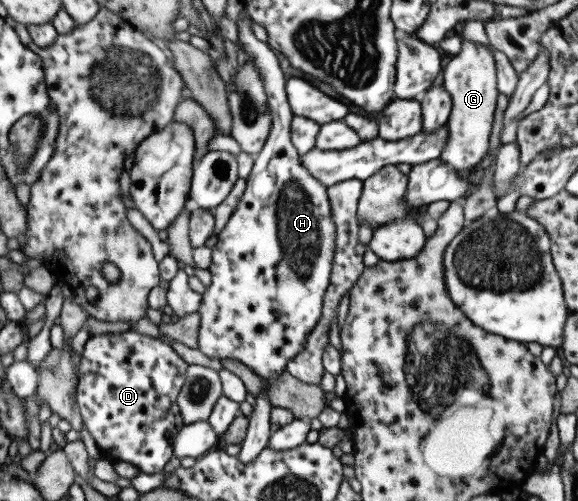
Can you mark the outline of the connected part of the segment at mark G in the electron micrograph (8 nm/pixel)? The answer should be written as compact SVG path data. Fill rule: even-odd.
M464 37L461 42L460 54L454 55L441 72L440 80L452 98L452 111L447 120L449 139L438 159L446 161L448 166L452 166L460 174L471 175L488 155L492 121L500 92L497 89L496 62L492 52L486 46L464 40Z

